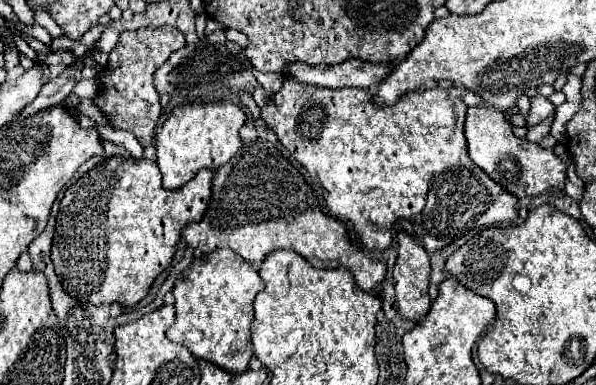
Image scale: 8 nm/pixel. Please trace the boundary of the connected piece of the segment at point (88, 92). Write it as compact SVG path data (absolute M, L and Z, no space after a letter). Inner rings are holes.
M82 79L79 81L76 86L73 88L73 92L80 98L80 99L92 99L97 89L99 88L99 82L95 79Z

